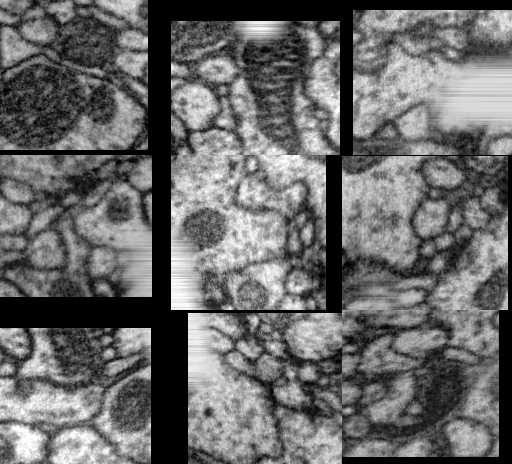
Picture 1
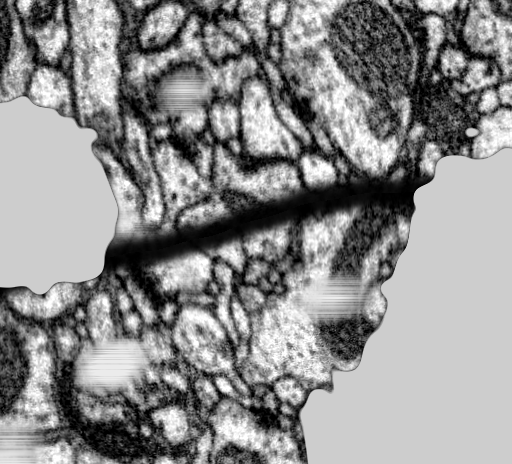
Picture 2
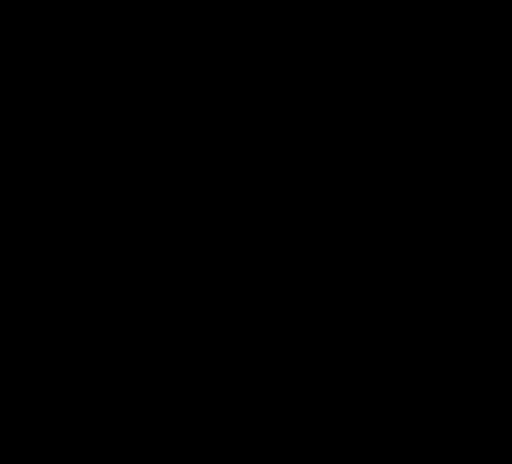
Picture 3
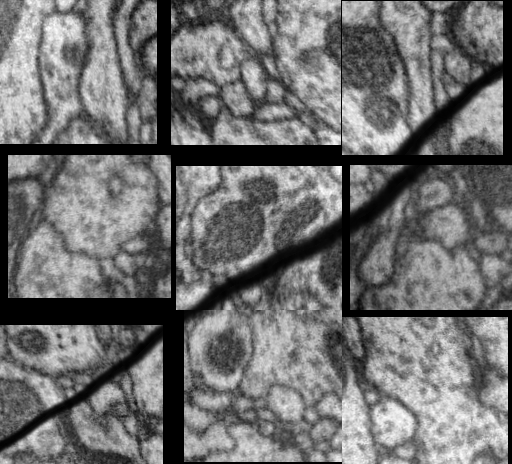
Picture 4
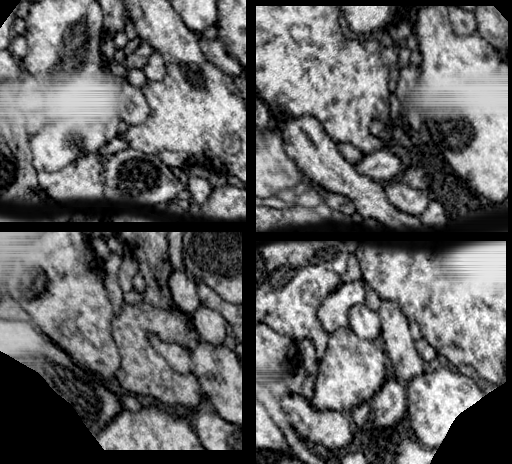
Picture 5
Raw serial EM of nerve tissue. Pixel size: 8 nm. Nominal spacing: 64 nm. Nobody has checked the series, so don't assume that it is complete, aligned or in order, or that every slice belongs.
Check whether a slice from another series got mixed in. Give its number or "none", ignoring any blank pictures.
none

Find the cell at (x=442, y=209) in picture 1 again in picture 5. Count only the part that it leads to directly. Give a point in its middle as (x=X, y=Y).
(x=133, y=107)

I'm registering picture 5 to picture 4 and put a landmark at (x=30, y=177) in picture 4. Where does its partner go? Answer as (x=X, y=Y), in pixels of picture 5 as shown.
(x=128, y=419)

